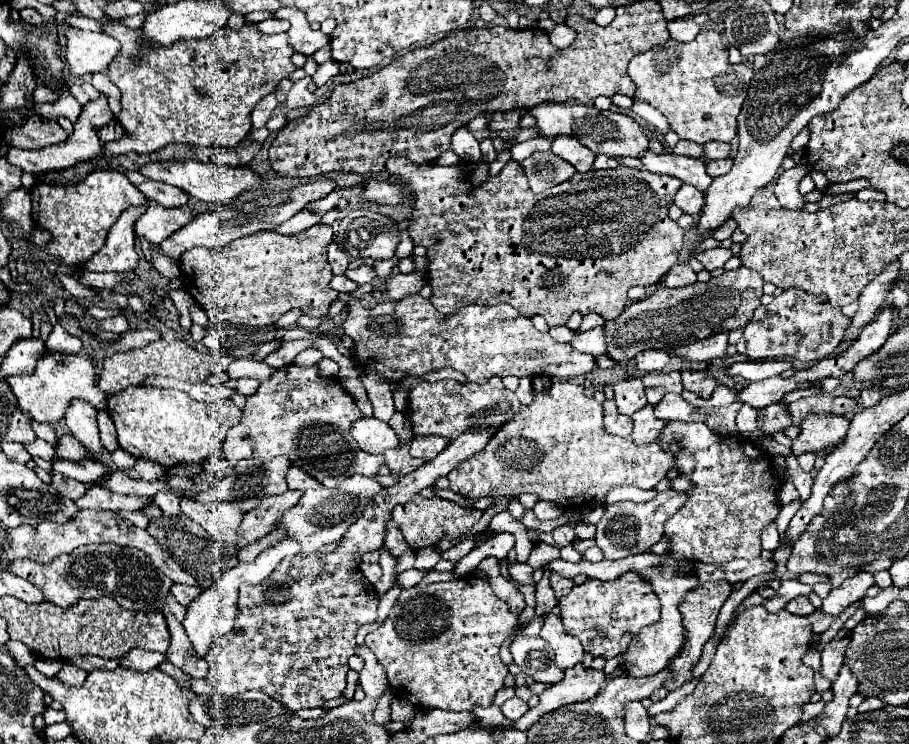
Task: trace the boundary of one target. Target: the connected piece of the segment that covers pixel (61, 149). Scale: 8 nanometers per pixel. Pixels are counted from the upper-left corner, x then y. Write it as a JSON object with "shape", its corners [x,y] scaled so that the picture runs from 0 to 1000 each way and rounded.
{"shape":[[[111,128],[109,133],[105,136],[98,136],[94,144],[91,144],[91,152],[89,157],[85,160],[83,165],[83,176],[74,184],[74,190],[69,192],[63,192],[63,195],[54,195],[50,200],[43,200],[43,203],[30,203],[30,200],[19,200],[19,198],[12,198],[10,206],[8,206],[8,216],[17,224],[23,224],[25,230],[30,233],[52,233],[52,230],[67,230],[67,227],[76,227],[80,224],[83,219],[87,216],[98,216],[98,214],[105,214],[111,208],[111,190],[107,184],[107,173],[111,171],[113,163],[122,163],[124,160],[124,152],[118,141],[118,130]]]}

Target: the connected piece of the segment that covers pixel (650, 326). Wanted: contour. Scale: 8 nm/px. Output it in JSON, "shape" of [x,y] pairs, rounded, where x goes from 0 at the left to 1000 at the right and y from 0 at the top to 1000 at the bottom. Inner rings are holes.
{"shape":[[[822,359],[798,364],[793,372],[782,372],[778,380],[762,380],[747,388],[725,386],[716,399],[694,407],[679,429],[666,431],[668,480],[674,485],[692,485],[712,469],[738,472],[758,464],[765,456],[776,456],[793,445],[820,440],[828,418],[837,410],[839,375]]]}

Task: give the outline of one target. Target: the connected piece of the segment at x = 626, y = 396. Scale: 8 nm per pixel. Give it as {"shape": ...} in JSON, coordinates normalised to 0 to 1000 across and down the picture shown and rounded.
{"shape":[[[705,509],[683,512],[683,515],[674,517],[674,526],[677,526],[679,547],[681,547],[681,552],[685,558],[696,558],[699,552],[703,552],[705,547],[710,547],[710,542],[712,542]]]}

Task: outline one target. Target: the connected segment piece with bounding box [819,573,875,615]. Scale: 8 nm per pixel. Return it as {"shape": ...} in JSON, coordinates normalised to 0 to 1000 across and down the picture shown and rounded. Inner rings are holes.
{"shape":[[[943,770],[934,781],[927,781],[923,789],[916,789],[914,797],[905,805],[905,813],[901,821],[908,827],[923,827],[936,810],[949,805],[954,789],[958,789],[960,784],[963,781],[958,770]]]}

